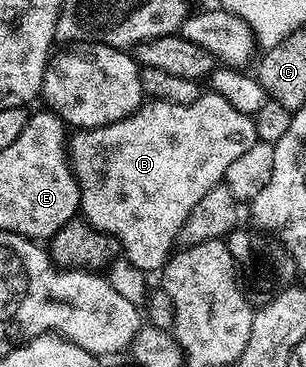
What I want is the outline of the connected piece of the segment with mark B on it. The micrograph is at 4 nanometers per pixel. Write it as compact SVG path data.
M212 92L202 93L195 104L149 100L123 120L92 130L78 129L74 134L67 142L67 157L81 186L79 210L84 221L119 240L128 262L146 272L164 267L174 249L173 241L180 239L183 224L191 216L191 208L211 188L222 185L231 160L239 160L259 140L252 117Z

